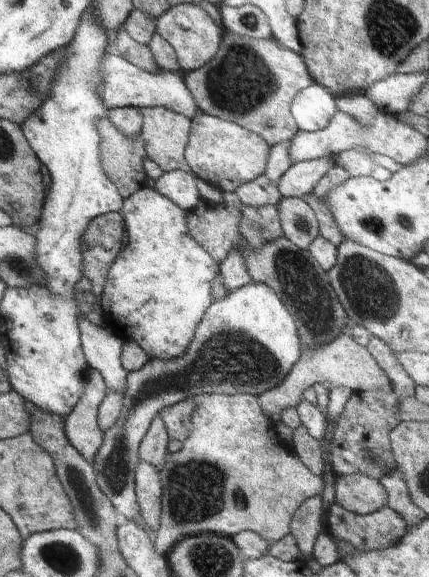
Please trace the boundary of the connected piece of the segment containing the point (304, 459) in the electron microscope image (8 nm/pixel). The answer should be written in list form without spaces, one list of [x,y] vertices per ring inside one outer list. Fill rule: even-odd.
[[[304,426],[293,431],[292,445],[299,460],[313,474],[322,477],[324,475],[323,450],[321,443],[314,439]]]

